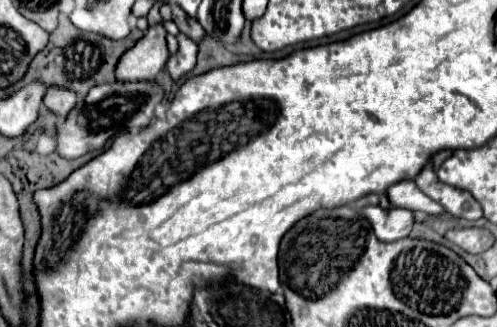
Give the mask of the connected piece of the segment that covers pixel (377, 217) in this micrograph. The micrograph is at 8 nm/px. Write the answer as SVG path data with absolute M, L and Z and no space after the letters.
M366 206L362 208L362 214L370 220L378 240L384 242L406 238L414 226L414 214L404 208L382 210L380 206Z

